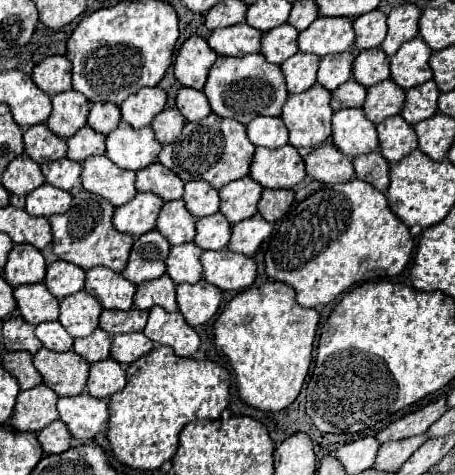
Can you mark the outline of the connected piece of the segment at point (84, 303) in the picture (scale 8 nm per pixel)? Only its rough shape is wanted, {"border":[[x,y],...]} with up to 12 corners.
{"border":[[84,290],[60,300],[58,322],[74,338],[98,328],[100,302]]}

